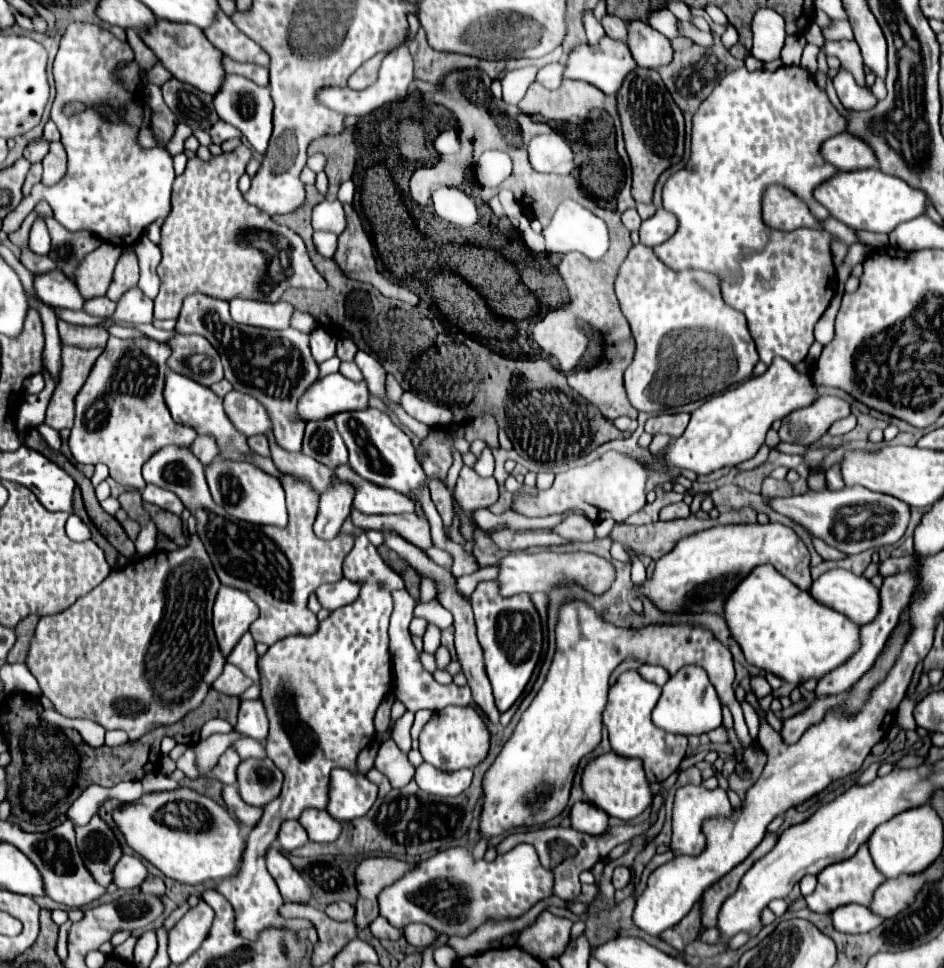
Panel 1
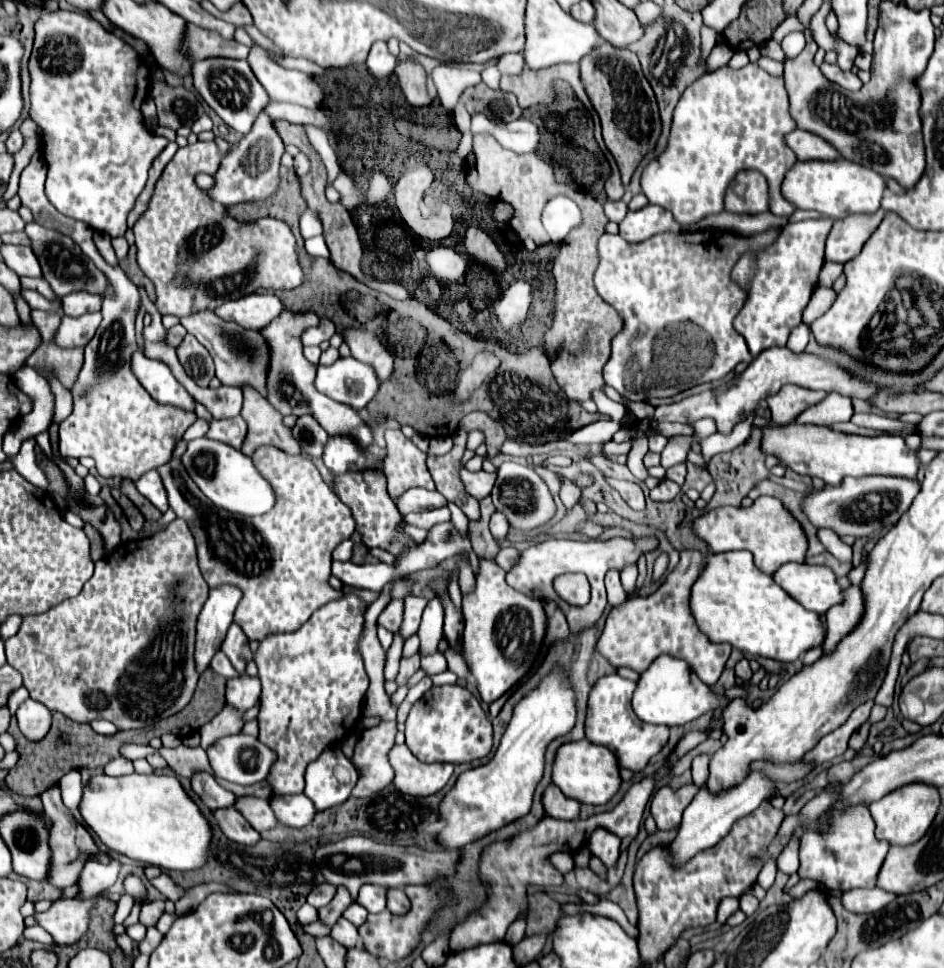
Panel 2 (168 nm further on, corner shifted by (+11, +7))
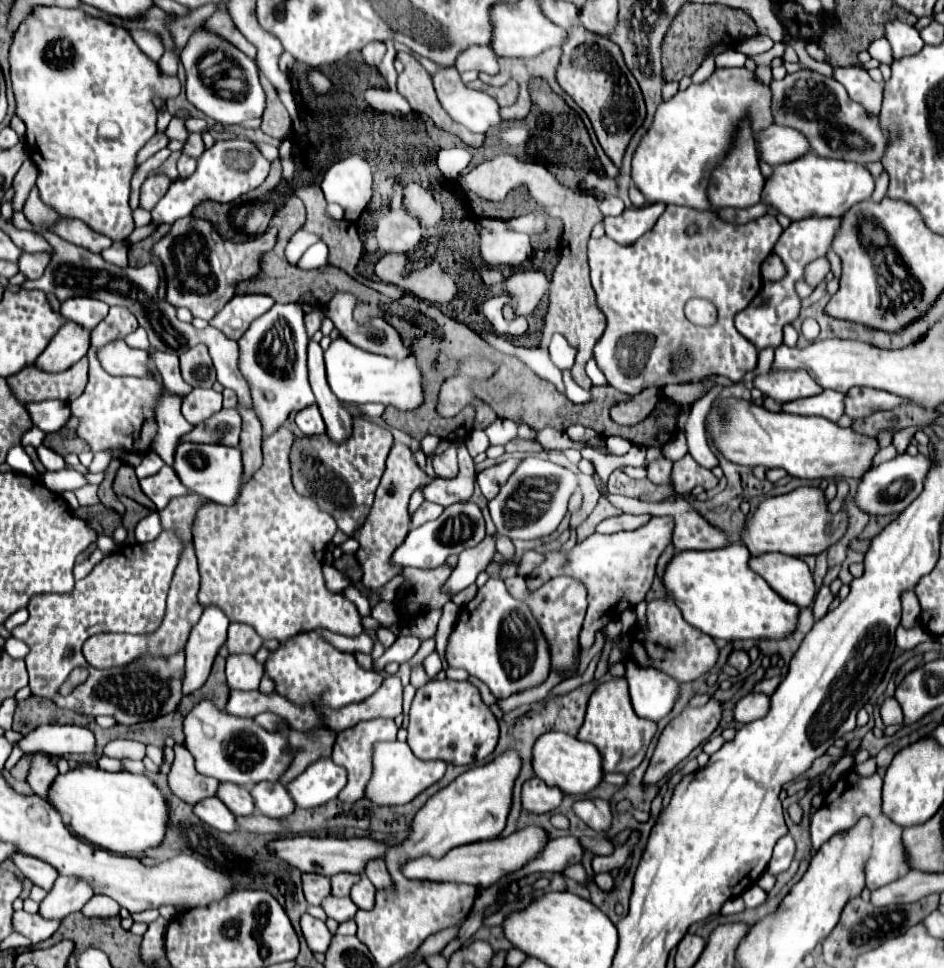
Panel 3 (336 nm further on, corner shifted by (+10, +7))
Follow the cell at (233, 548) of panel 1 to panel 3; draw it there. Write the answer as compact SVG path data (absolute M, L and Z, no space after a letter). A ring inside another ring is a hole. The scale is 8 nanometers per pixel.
M278 429L276 433L268 435L262 443L264 463L262 467L250 477L246 497L238 499L238 505L224 507L212 501L206 501L192 525L192 541L194 551L198 557L200 569L200 593L198 599L204 607L218 605L224 609L232 623L244 623L254 627L254 631L266 639L284 641L292 635L314 631L314 629L328 629L332 633L356 637L362 633L362 617L356 605L346 599L342 593L334 593L326 587L322 575L322 563L328 543L332 541L338 525L332 515L324 513L312 497L304 497L296 493L292 485L292 469L290 469L290 451L296 437L290 429Z

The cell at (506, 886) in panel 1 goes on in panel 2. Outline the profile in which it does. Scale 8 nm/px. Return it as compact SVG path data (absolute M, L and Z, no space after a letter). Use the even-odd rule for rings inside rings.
M363 885L357 895L357 903L363 905L369 913L381 913L385 909L385 887L381 885Z

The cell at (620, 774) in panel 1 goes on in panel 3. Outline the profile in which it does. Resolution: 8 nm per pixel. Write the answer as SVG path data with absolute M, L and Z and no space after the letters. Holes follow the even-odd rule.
M556 731L538 737L538 741L534 745L532 767L534 767L534 773L538 779L562 789L568 795L586 795L586 793L594 791L602 783L602 777L604 777L602 755L592 743L586 743L572 735L556 733Z

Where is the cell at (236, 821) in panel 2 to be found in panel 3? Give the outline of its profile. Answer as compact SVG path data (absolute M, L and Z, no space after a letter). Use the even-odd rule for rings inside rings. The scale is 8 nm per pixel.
M210 797L210 799L204 799L204 801L196 803L194 813L196 813L204 823L208 823L210 827L214 827L214 829L218 829L218 831L226 831L226 833L238 831L234 813L232 813L218 797Z

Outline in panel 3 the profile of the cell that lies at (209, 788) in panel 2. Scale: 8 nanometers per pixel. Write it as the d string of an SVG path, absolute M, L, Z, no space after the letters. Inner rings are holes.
M176 743L174 751L176 751L176 759L174 759L172 771L168 773L170 789L190 805L196 805L196 801L214 797L220 781L196 773L194 757L192 753L188 753L186 745Z

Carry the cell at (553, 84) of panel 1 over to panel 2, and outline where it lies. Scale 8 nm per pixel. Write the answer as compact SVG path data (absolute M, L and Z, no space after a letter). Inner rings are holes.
M505 53L495 59L495 67L501 71L501 75L515 75L523 71L523 55L519 53Z

